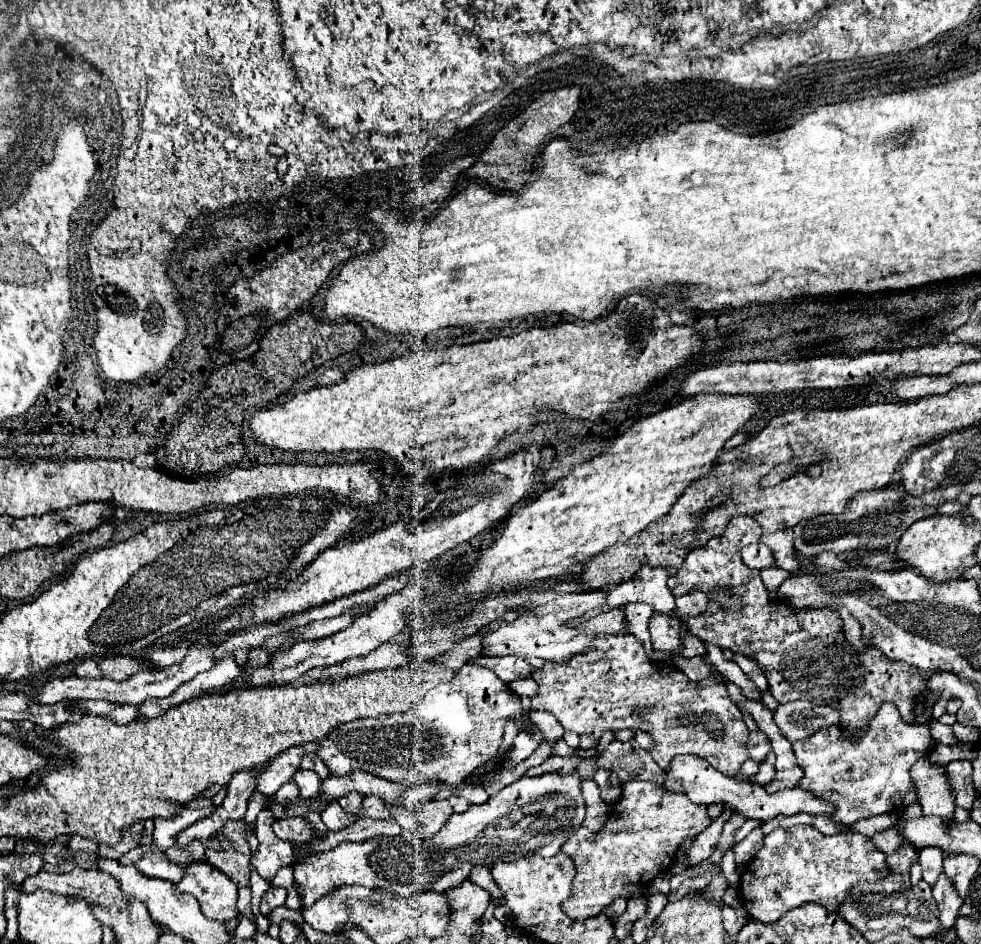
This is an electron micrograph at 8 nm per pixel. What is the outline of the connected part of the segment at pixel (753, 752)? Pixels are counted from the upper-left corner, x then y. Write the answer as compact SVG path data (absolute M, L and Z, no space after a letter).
M763 732L751 734L747 746L749 746L749 758L753 758L753 760L757 760L757 762L763 762L763 758L765 758L765 756L769 754L769 750L771 750L771 744L769 744L769 740L767 740L767 736L765 736Z

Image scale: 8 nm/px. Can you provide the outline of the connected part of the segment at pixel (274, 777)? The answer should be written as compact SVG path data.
M315 742L293 746L293 748L285 750L285 752L281 752L277 758L269 760L267 766L257 772L255 792L261 792L263 796L275 794L281 788L281 784L285 784L285 782L289 782L293 778L293 774L299 768L301 756L305 752L315 752L315 748L317 748Z

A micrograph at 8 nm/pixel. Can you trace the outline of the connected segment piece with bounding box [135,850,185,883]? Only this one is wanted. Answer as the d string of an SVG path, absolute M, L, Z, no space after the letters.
M153 850L153 852L145 854L135 866L137 866L139 872L143 872L148 878L164 879L173 883L179 882L181 880L181 872L185 872L185 866L169 864L163 858L163 850Z

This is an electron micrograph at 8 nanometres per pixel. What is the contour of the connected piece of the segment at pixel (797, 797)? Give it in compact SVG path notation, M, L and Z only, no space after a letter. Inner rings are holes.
M675 756L673 764L669 764L669 768L663 774L665 774L665 782L663 782L665 790L685 794L685 796L689 796L689 800L693 800L697 804L711 804L711 802L729 804L735 812L743 814L745 818L759 818L765 822L777 814L793 816L799 812L807 812L807 814L817 816L817 814L833 812L833 804L827 804L827 802L815 798L811 792L805 792L801 788L789 788L789 790L781 790L777 794L767 794L759 784L749 784L749 782L741 782L741 780L723 776L711 764L705 764L705 760L701 760L699 756Z

